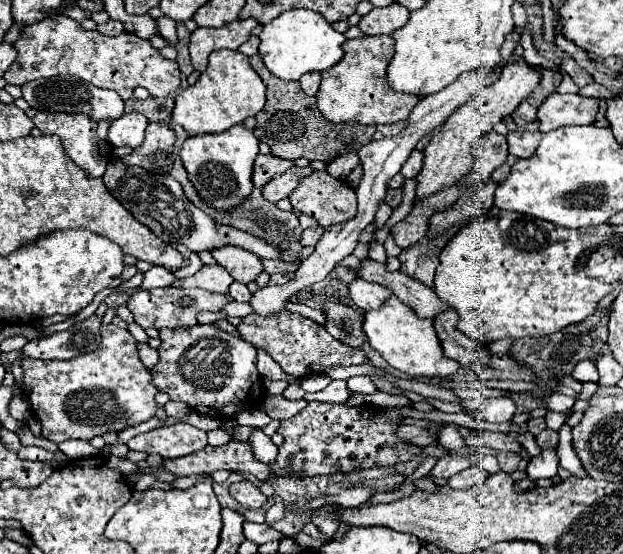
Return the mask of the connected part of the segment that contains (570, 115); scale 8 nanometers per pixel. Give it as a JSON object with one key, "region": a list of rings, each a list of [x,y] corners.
{"region":[[[553,93],[537,109],[541,131],[553,131],[565,125],[591,125],[599,111],[597,97],[583,97],[579,93]]]}

